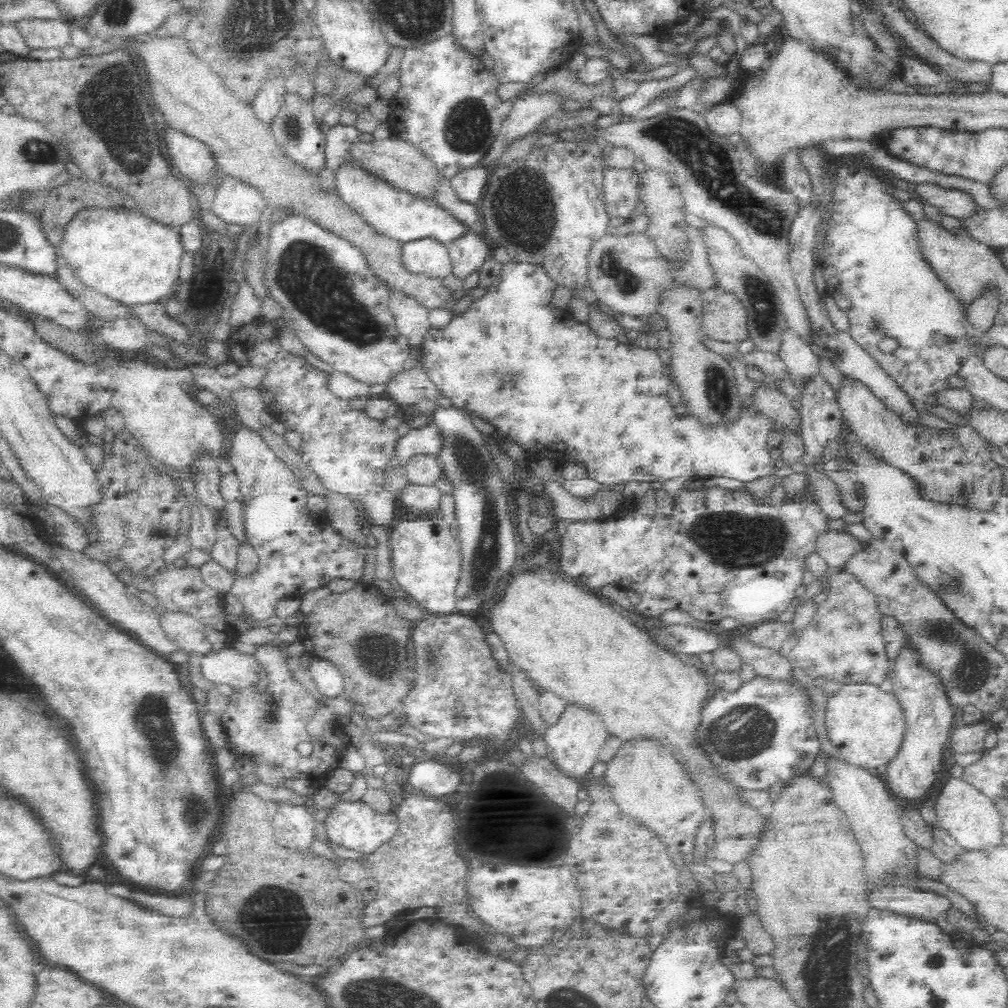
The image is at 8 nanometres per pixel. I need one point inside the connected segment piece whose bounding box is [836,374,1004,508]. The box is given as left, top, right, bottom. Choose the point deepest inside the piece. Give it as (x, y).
(954, 465)

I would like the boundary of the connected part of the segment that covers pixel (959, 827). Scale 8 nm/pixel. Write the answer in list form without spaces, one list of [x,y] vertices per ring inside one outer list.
[[[951,776],[946,780],[946,784],[940,790],[940,795],[936,798],[935,812],[939,825],[947,830],[966,850],[987,848],[1001,843],[1004,833],[1000,828],[1000,815],[998,815],[994,803],[962,777]]]

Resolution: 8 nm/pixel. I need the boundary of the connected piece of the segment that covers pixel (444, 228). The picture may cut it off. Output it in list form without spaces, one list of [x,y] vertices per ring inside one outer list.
[[[351,163],[336,174],[338,181],[338,194],[341,199],[352,209],[370,228],[386,238],[390,238],[401,245],[406,242],[432,238],[445,247],[466,238],[466,233],[471,232],[466,223],[458,220],[450,211],[439,205],[430,196],[414,196],[405,190],[392,187],[390,184],[359,170]]]

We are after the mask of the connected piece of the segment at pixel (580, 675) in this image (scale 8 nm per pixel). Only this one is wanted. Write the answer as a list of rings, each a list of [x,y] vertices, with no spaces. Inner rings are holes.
[[[548,570],[516,574],[505,589],[505,597],[492,606],[489,618],[493,632],[499,634],[506,644],[509,663],[525,670],[540,692],[552,693],[567,705],[596,713],[610,737],[618,738],[621,744],[644,739],[668,748],[668,752],[672,752],[672,757],[684,768],[686,776],[698,786],[700,800],[708,810],[708,819],[712,820],[710,829],[711,836],[714,836],[715,858],[731,865],[750,860],[752,850],[760,844],[762,834],[770,828],[770,820],[760,814],[758,808],[742,800],[744,790],[736,786],[731,776],[723,774],[698,740],[703,710],[710,700],[708,694],[713,686],[711,677],[702,669],[687,664],[683,657],[659,648],[646,632],[625,620],[610,601],[600,595],[595,596],[560,571],[558,574],[560,576]]]

